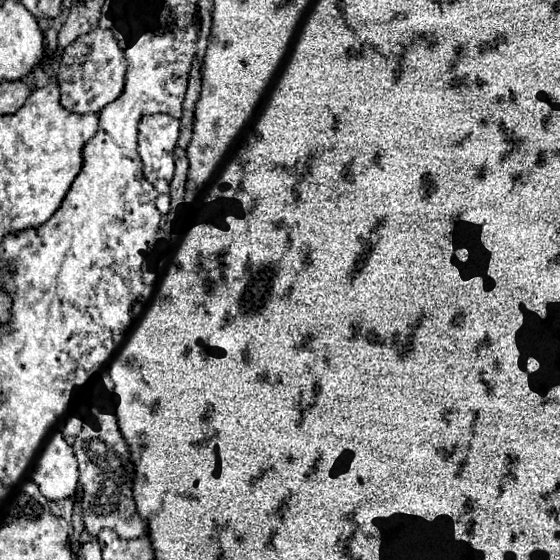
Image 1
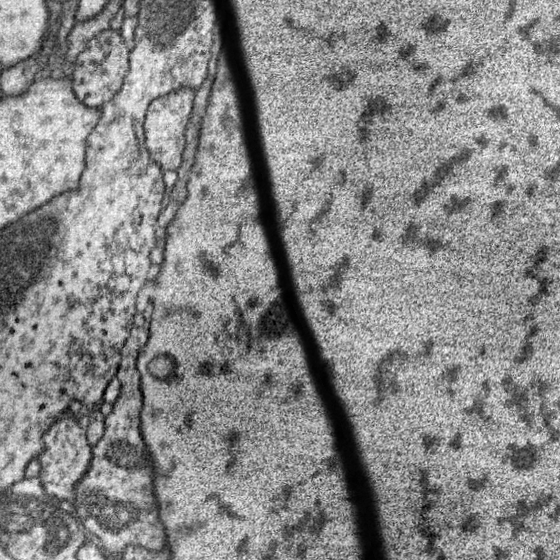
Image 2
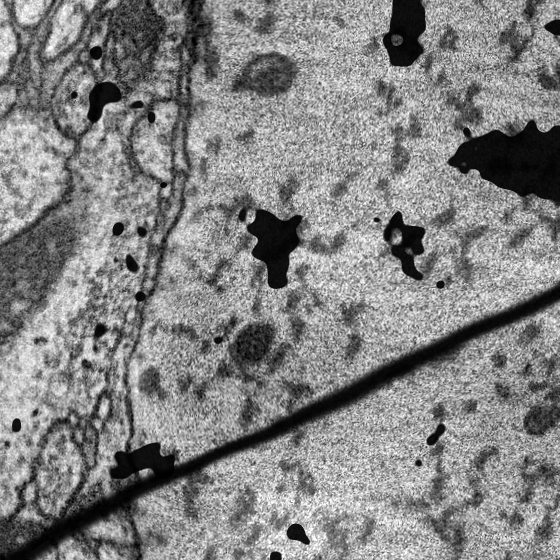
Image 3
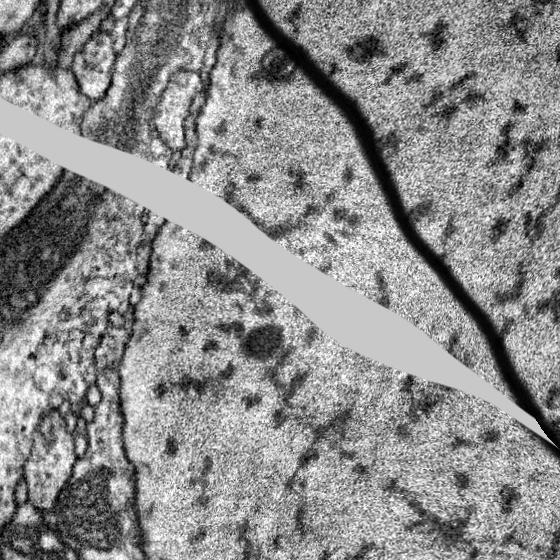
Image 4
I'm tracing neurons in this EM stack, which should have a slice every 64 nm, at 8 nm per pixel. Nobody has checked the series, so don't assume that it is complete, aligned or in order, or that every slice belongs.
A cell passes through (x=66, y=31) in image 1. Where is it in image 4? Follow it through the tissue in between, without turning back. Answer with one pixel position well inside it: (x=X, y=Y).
(x=74, y=40)

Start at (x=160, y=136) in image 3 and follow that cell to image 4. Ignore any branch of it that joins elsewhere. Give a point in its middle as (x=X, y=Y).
(x=175, y=107)

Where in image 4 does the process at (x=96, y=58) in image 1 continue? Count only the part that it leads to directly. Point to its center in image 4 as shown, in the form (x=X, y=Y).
(x=92, y=67)

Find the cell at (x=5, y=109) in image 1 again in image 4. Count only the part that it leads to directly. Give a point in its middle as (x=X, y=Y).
(x=21, y=50)

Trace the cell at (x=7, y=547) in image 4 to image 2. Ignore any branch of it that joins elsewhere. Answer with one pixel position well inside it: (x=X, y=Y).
(x=28, y=522)

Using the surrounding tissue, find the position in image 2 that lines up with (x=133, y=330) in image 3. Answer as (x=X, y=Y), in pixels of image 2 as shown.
(x=144, y=317)

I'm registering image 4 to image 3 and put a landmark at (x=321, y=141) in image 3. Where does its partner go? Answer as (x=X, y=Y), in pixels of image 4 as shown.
(x=328, y=120)

